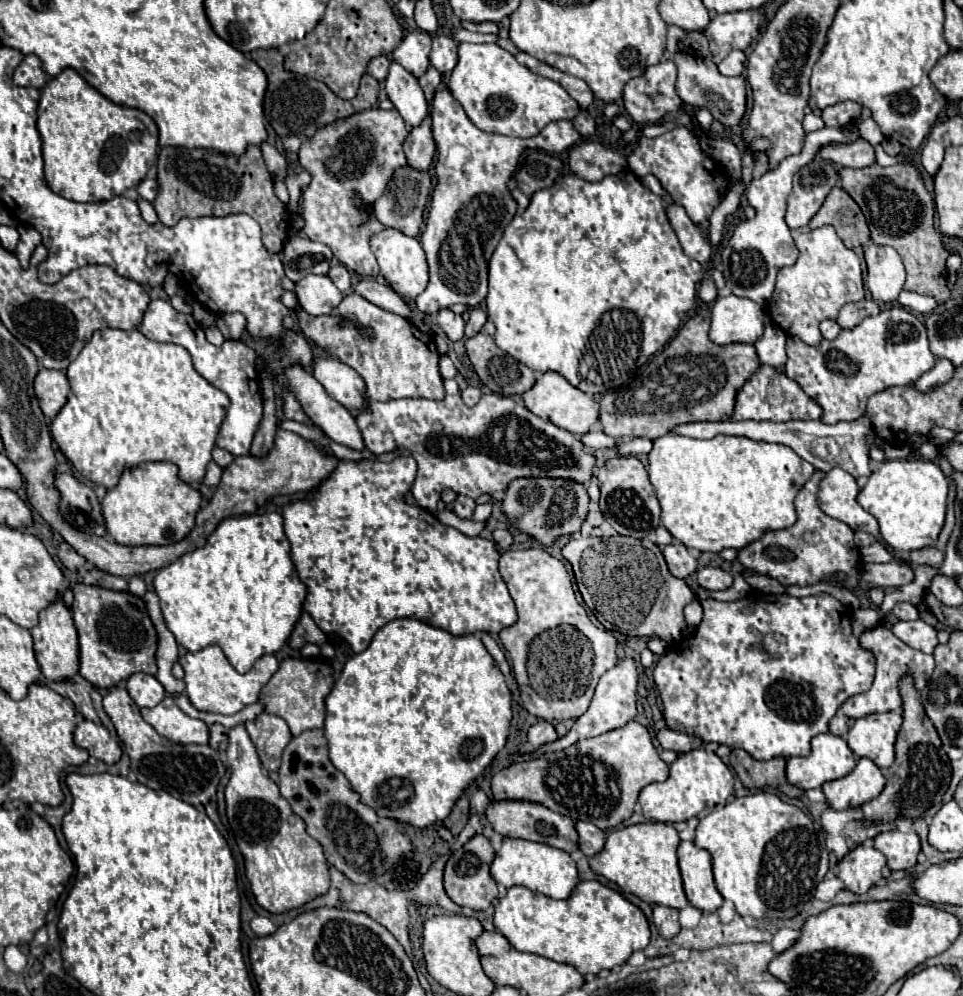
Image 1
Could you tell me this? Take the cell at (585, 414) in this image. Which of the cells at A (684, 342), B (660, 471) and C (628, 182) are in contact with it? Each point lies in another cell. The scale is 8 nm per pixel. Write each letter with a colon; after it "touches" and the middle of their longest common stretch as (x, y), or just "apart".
A: touches (598, 411)
B: apart
C: touches (569, 382)

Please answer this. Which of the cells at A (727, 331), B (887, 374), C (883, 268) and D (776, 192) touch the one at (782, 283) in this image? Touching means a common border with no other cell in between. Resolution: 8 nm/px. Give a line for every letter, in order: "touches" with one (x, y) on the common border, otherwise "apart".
A: touches (768, 313)
B: touches (803, 341)
C: touches (863, 278)
D: touches (781, 269)

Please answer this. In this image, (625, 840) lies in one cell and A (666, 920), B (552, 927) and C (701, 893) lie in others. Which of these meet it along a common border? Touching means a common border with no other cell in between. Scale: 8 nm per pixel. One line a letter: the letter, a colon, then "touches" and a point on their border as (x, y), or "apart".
A: touches (667, 906)
B: touches (620, 890)
C: touches (681, 873)

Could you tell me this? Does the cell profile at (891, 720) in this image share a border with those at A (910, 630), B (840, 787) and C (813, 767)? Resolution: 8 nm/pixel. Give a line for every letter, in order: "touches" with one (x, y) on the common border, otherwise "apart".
A: apart
B: touches (871, 760)
C: touches (850, 748)

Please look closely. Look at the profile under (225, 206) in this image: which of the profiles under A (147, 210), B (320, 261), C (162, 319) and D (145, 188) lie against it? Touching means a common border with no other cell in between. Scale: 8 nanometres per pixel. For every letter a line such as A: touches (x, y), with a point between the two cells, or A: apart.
A: touches (155, 211)
B: touches (284, 244)
C: apart
D: touches (157, 190)

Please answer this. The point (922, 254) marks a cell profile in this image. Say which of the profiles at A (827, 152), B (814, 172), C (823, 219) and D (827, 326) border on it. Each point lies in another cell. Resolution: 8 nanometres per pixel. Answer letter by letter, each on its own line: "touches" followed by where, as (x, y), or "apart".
A: touches (856, 168)
B: touches (838, 176)
C: touches (859, 208)
D: apart

